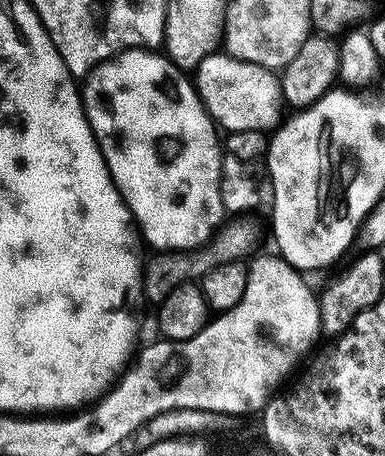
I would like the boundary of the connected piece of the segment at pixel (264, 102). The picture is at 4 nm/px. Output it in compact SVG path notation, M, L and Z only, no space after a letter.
M230 54L219 55L207 56L193 72L193 83L211 119L227 132L274 129L284 115L285 89L280 77L261 64L238 60Z

